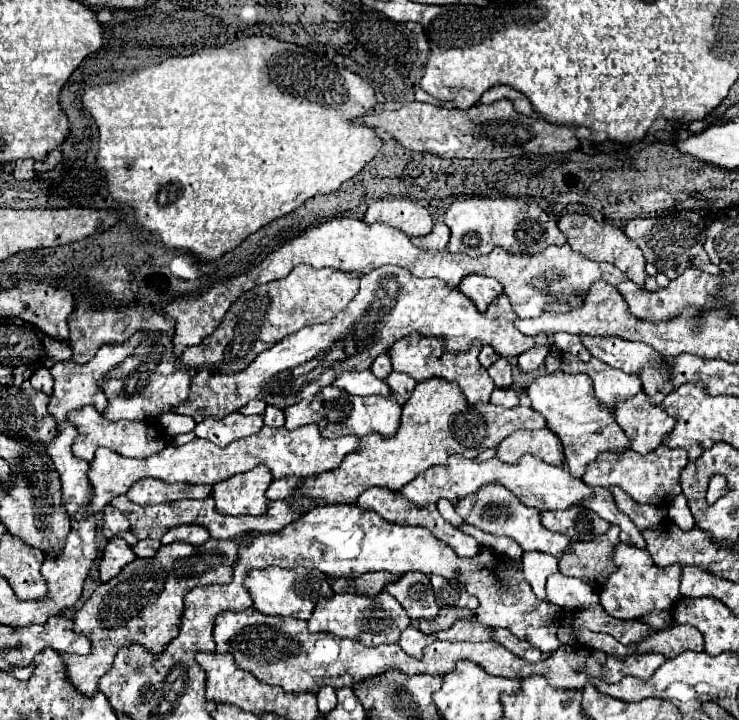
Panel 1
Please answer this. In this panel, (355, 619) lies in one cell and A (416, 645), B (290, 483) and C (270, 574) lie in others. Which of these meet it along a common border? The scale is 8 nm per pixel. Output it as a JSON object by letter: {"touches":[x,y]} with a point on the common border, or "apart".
{"A":{"touches":[403,631]},"B":"apart","C":{"touches":[317,602]}}

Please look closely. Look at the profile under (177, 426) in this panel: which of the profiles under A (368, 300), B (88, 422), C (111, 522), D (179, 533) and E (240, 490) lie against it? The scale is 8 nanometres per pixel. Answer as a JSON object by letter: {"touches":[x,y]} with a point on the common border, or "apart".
{"A":{"touches":[186,414]},"B":{"touches":[163,429]},"C":"apart","D":"apart","E":"apart"}

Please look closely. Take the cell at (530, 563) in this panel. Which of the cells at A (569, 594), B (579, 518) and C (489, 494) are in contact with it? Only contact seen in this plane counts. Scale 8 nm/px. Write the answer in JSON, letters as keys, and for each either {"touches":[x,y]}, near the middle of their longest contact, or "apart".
{"A":{"touches":[546,582]},"B":"apart","C":{"touches":[543,552]}}

